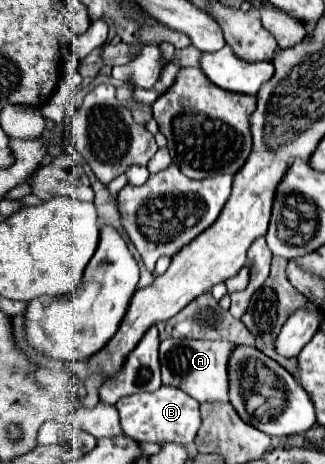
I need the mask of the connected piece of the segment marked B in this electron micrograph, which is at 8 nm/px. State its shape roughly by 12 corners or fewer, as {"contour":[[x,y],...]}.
{"contour":[[175,386],[121,398],[137,442],[191,444],[199,402]]}

